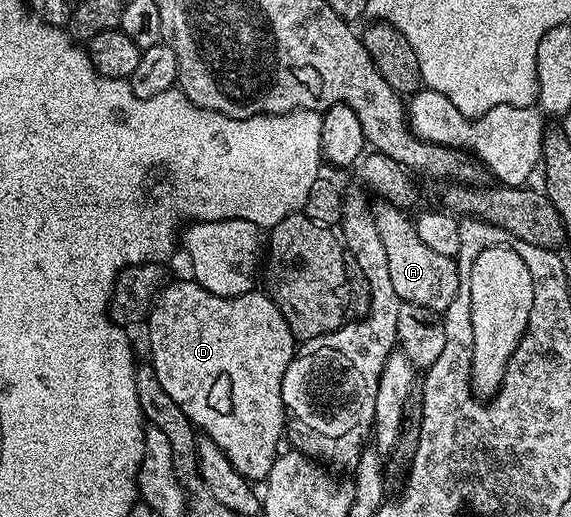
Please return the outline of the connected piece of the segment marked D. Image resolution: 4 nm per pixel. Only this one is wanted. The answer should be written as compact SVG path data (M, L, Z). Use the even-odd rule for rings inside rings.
M192 280L172 282L170 281L158 294L147 319L150 354L148 354L148 357L153 363L155 376L159 376L159 384L163 384L167 396L171 396L171 400L175 400L175 404L179 404L179 408L187 415L191 425L202 435L210 437L226 454L227 460L234 466L235 472L241 473L245 479L253 484L260 483L269 477L271 464L276 460L279 453L277 445L283 442L283 435L286 433L285 404L281 395L281 385L283 384L283 372L287 372L287 364L291 364L295 353L295 339L291 328L287 328L287 320L283 320L283 312L279 312L279 308L270 300L268 293L250 292L234 298L224 298L207 292L200 284Z

